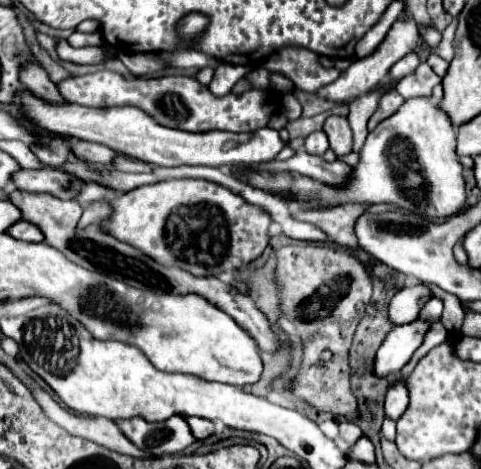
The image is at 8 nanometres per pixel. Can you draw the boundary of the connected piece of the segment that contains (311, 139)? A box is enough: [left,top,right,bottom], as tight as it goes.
[306,131,328,155]

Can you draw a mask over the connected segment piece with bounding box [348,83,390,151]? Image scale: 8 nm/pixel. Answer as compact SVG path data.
M382 85L382 87L376 87L374 91L350 101L350 113L348 113L348 123L354 131L354 151L360 151L362 145L364 145L364 139L368 135L368 129L366 129L366 123L368 119L372 117L372 113L378 109L378 101L382 95L386 95L390 91L390 85Z

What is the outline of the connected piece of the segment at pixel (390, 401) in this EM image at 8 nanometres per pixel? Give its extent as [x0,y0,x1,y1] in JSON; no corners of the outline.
[384,381,408,421]

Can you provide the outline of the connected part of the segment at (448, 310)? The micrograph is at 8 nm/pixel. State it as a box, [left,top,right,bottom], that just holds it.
[428,283,464,335]

